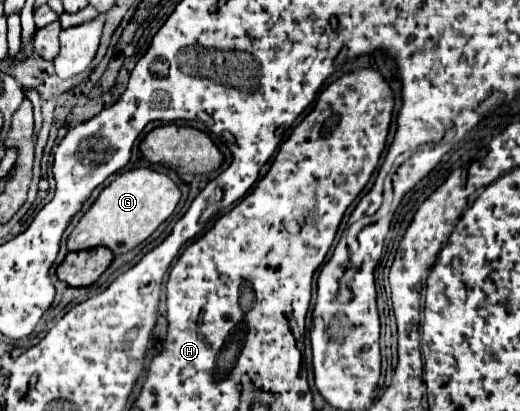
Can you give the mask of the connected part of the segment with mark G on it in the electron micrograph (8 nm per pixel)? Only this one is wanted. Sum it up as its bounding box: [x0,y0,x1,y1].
[67,168,181,256]

